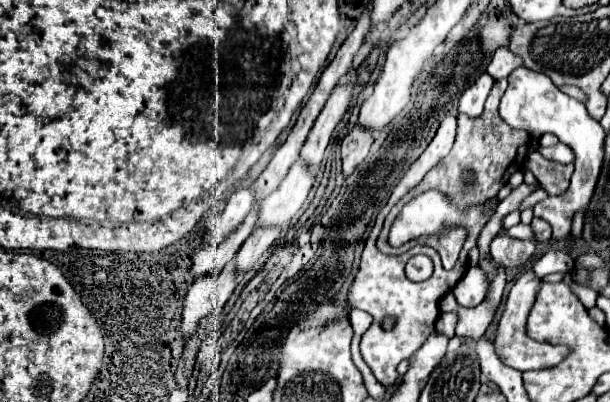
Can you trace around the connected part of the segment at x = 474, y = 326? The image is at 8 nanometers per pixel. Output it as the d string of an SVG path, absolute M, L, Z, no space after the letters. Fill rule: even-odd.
M490 254L486 256L488 262L492 264L492 268L496 270L494 274L494 288L490 290L490 294L486 296L486 300L478 306L478 308L464 308L456 302L456 298L452 292L448 292L442 300L440 300L440 310L442 312L454 312L458 316L458 326L456 326L456 336L466 336L472 340L478 340L486 328L490 326L494 312L502 300L502 292L506 286L506 270L504 266L500 266Z

